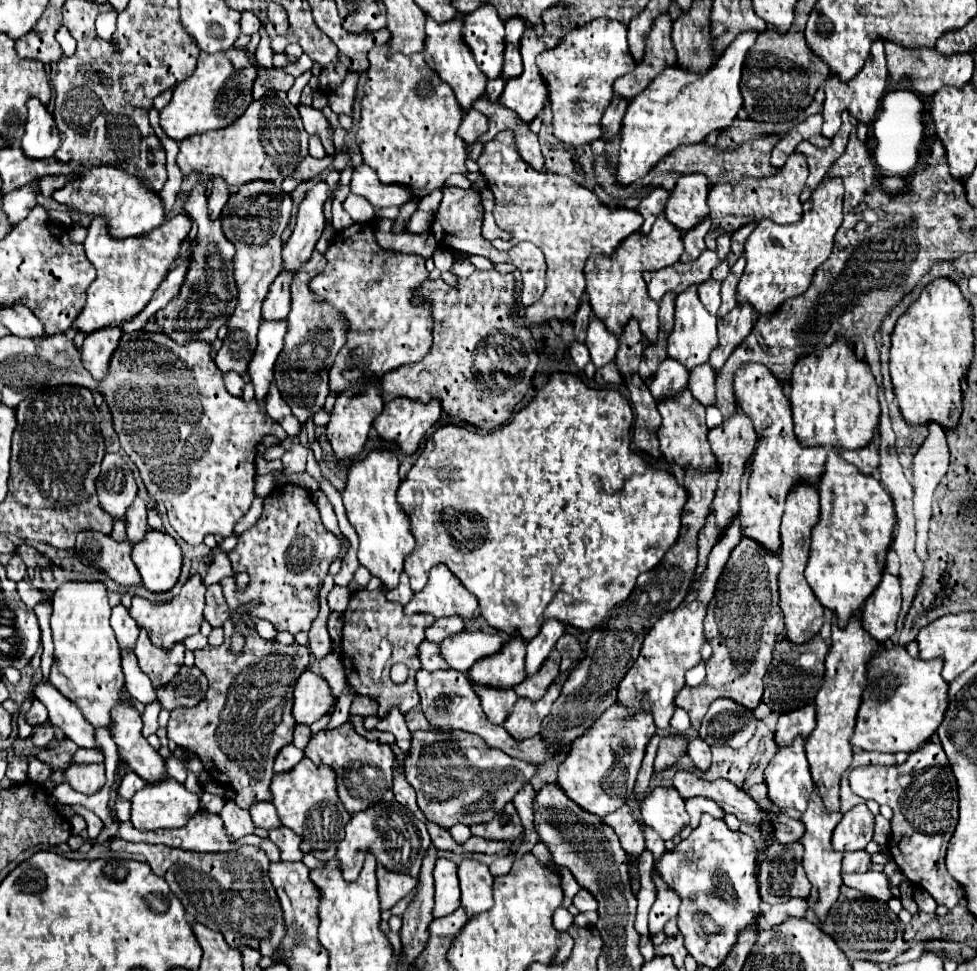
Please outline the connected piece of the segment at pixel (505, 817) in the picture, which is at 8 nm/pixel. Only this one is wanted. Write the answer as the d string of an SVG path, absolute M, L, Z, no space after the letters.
M508 802L504 810L498 816L494 816L494 820L474 824L470 826L470 830L474 836L482 836L488 840L514 840L522 834L522 824L514 804Z

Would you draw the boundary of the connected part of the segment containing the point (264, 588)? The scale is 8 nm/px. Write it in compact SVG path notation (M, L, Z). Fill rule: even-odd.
M298 484L276 486L266 496L264 512L258 522L240 536L236 550L228 552L234 574L246 572L250 584L238 590L234 576L224 578L220 582L224 598L230 608L258 600L260 604L250 610L250 616L270 620L278 632L308 632L320 610L318 590L338 552L340 538L324 528L310 492Z

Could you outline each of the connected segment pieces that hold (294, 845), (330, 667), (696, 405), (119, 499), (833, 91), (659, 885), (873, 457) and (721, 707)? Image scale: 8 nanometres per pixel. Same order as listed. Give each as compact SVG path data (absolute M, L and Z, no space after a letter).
M286 826L272 828L272 830L268 830L268 838L282 850L282 858L280 860L288 860L288 862L302 860L298 834L292 832L290 828L286 828Z
M334 652L326 654L320 660L320 674L330 684L334 698L338 698L340 692L344 690L344 686L346 686L346 672L344 672L342 658L338 654L334 654Z
M684 388L678 396L662 398L658 400L658 412L662 414L662 424L658 428L660 438L660 452L670 460L678 462L680 466L694 466L708 470L714 466L714 454L710 448L710 442L706 438L708 426L706 426L706 408L692 396L690 388Z
M106 454L102 460L100 476L96 480L96 494L98 494L102 510L114 518L112 534L116 540L126 538L122 516L126 508L134 502L136 492L138 488L126 460L118 454Z
M874 40L870 56L864 64L864 68L850 80L842 80L840 76L828 76L824 86L826 86L826 100L824 100L824 126L822 126L822 134L832 138L838 128L840 128L840 114L842 110L848 110L858 122L870 122L880 106L880 100L886 92L886 84L888 84L888 66L886 66L886 54L884 54L884 44L882 40Z
M652 874L652 882L656 886L656 902L650 908L650 936L662 932L664 924L678 914L680 906L680 900L678 896L674 896L674 890L670 890L658 874Z
M874 440L870 444L866 444L864 448L858 448L858 450L842 450L840 456L846 462L858 466L858 470L864 474L872 474L878 468L878 458L880 458L878 444Z
M718 698L710 704L708 714L700 726L700 738L710 746L744 746L756 732L760 720L754 716L754 710L730 700Z

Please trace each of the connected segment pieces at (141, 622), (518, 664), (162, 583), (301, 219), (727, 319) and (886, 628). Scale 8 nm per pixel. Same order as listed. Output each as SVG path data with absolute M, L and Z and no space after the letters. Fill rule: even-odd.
M194 574L184 582L180 594L176 594L168 602L152 602L152 600L144 600L142 596L134 596L132 606L130 606L130 616L134 616L138 626L142 626L148 632L150 640L156 646L170 648L174 642L184 640L186 636L192 636L200 630L202 608L204 608L204 592L206 592L206 586L204 586L200 574Z
M518 632L504 642L500 652L484 656L468 672L470 682L482 682L496 688L512 688L526 676L526 642Z
M148 530L140 542L132 546L132 560L142 574L142 582L152 592L170 590L182 566L182 552L176 540L160 530Z
M320 182L312 190L308 190L304 200L300 202L292 236L282 248L282 264L286 270L298 270L298 266L302 266L316 248L316 242L324 230L322 208L326 198L328 184Z
M736 304L726 316L718 320L718 340L720 344L710 354L710 366L718 372L722 364L728 360L730 352L750 334L754 322L758 318L758 312L750 304Z
M884 570L880 584L866 600L862 610L862 624L880 644L896 632L896 618L900 612L902 588L900 578Z

